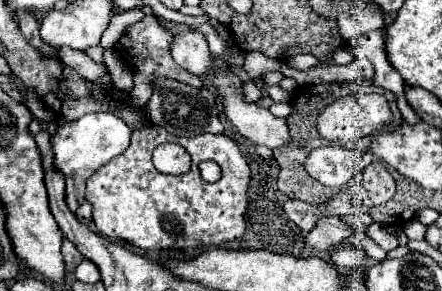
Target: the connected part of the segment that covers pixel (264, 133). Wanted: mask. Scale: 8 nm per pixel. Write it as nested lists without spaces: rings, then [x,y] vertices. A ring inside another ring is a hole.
[[[228,68],[214,72],[214,86],[224,94],[224,114],[228,116],[228,120],[238,128],[238,132],[244,138],[248,138],[254,144],[262,144],[270,150],[276,150],[276,148],[282,148],[282,146],[290,144],[290,132],[288,132],[286,118],[276,118],[266,108],[260,108],[256,104],[246,104],[244,102],[244,92],[240,88],[240,78],[234,76]]]

